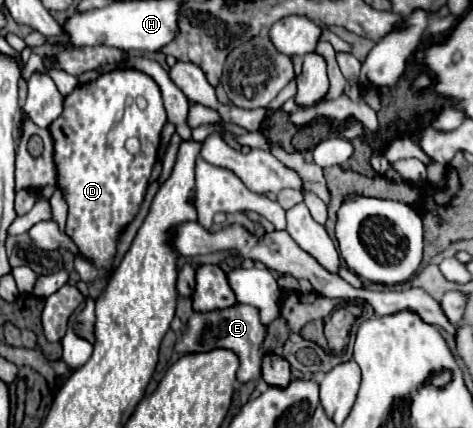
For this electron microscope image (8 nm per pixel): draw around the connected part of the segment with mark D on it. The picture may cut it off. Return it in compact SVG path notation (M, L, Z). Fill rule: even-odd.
M116 69L110 73L102 73L98 79L76 87L64 99L62 115L50 125L50 133L56 141L56 165L58 165L58 185L68 201L68 221L66 231L80 247L86 259L92 259L96 267L110 267L116 243L124 227L136 217L148 187L148 179L152 173L152 165L156 163L156 153L160 145L160 131L166 123L166 111L162 105L162 95L146 73L138 69ZM138 137L142 143L142 155L134 157L126 149L126 139Z

